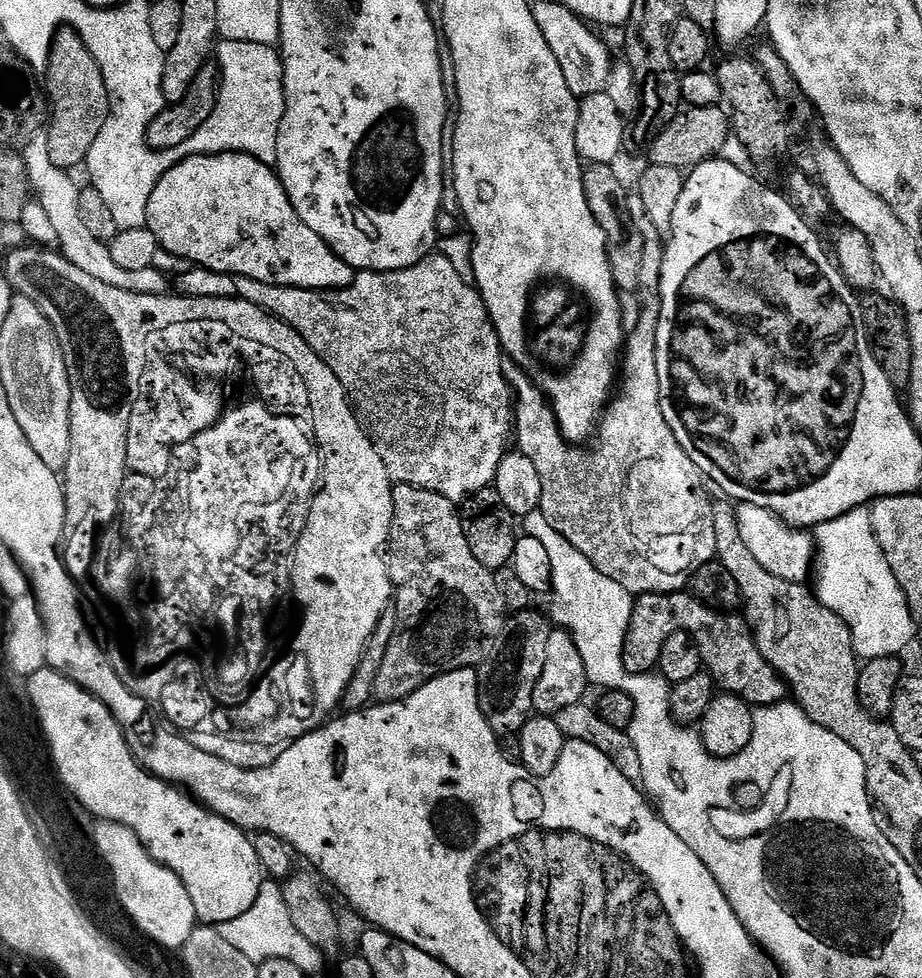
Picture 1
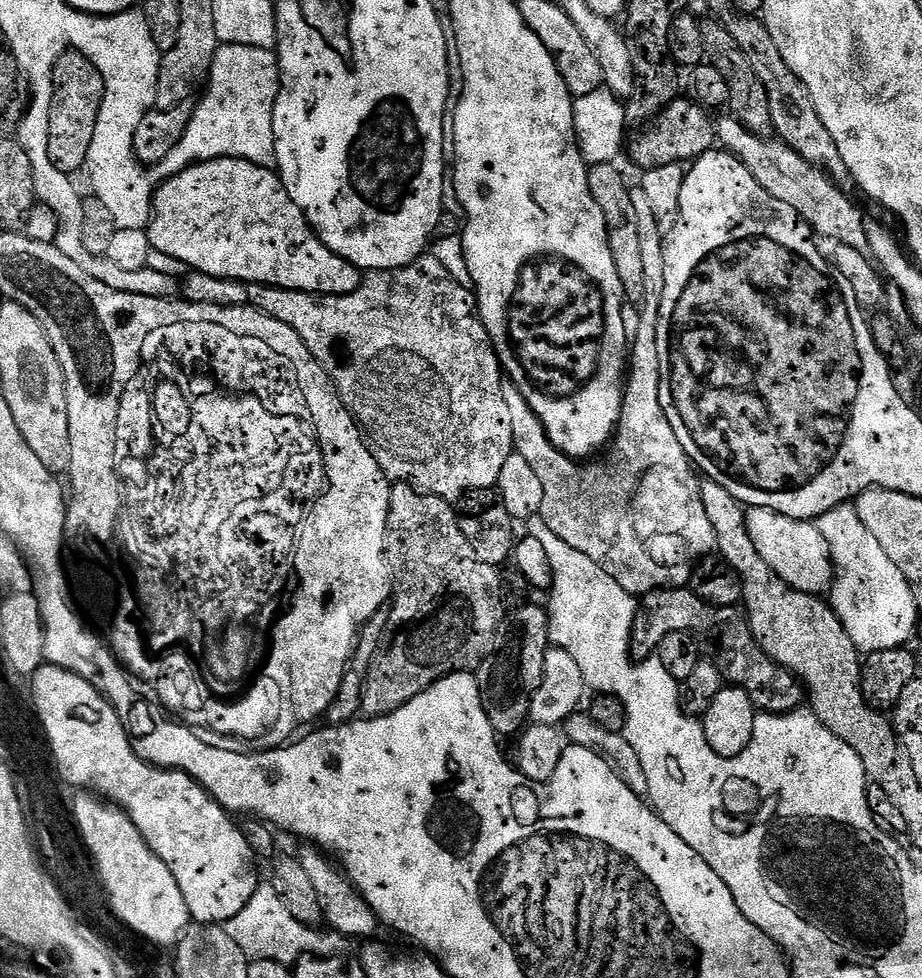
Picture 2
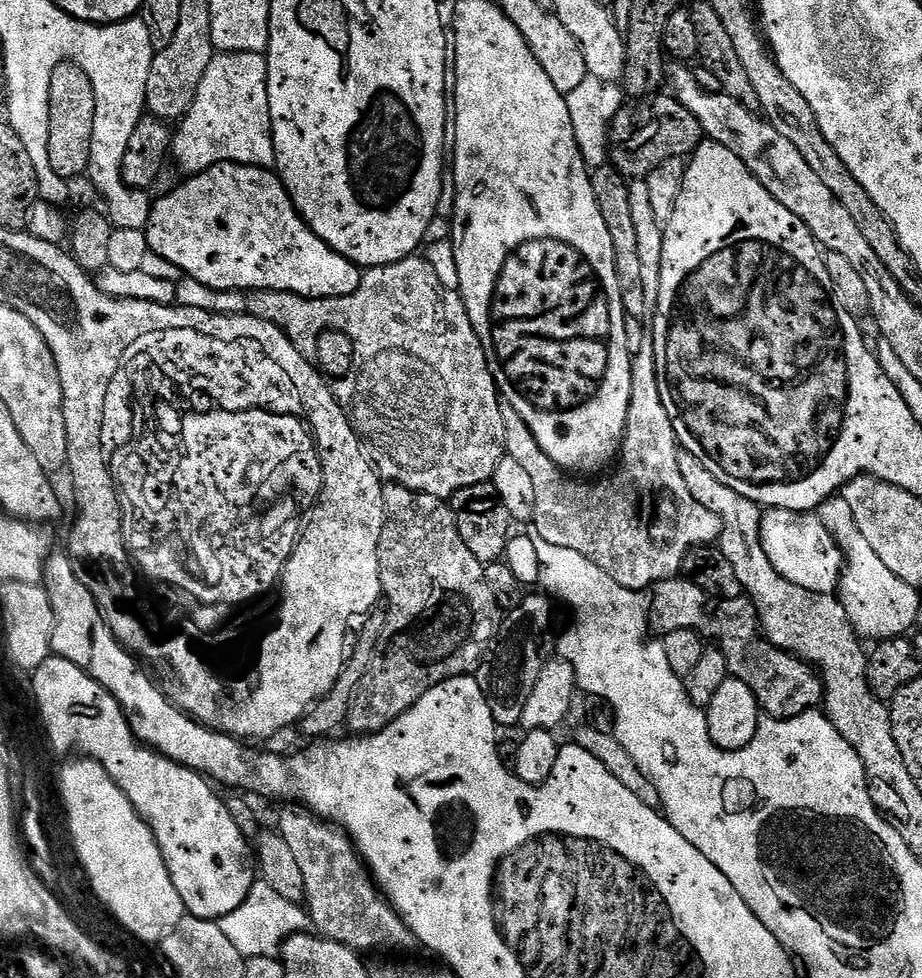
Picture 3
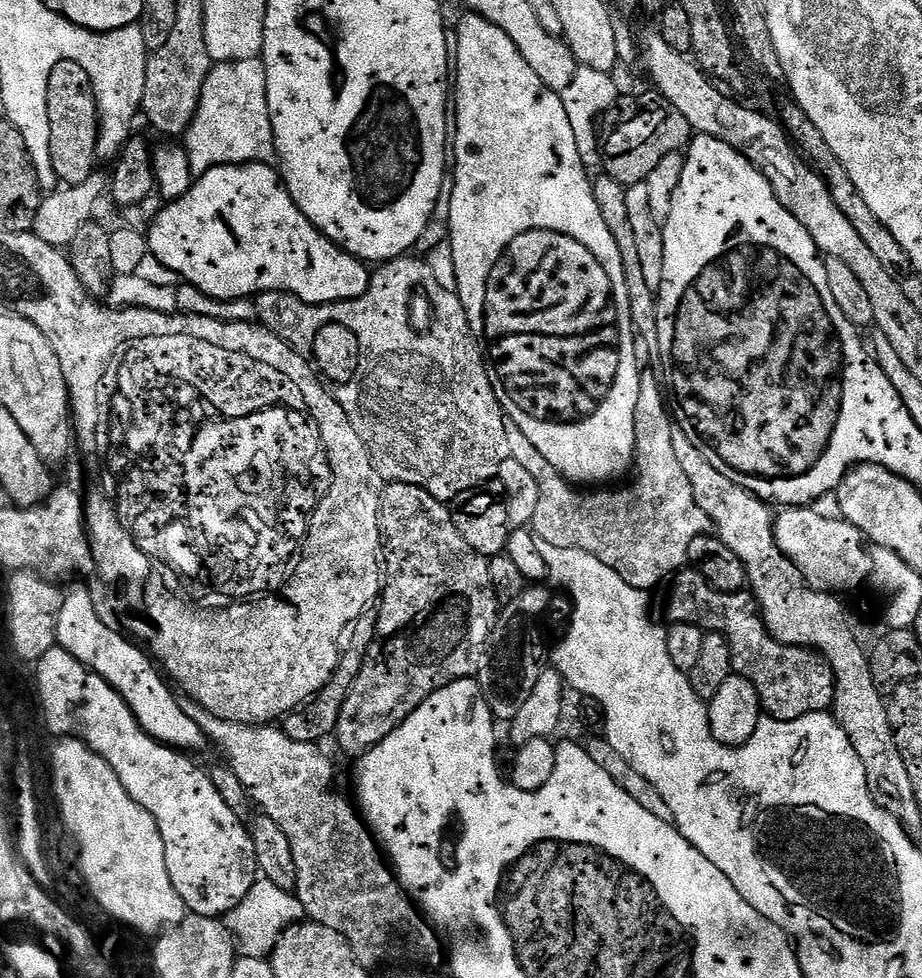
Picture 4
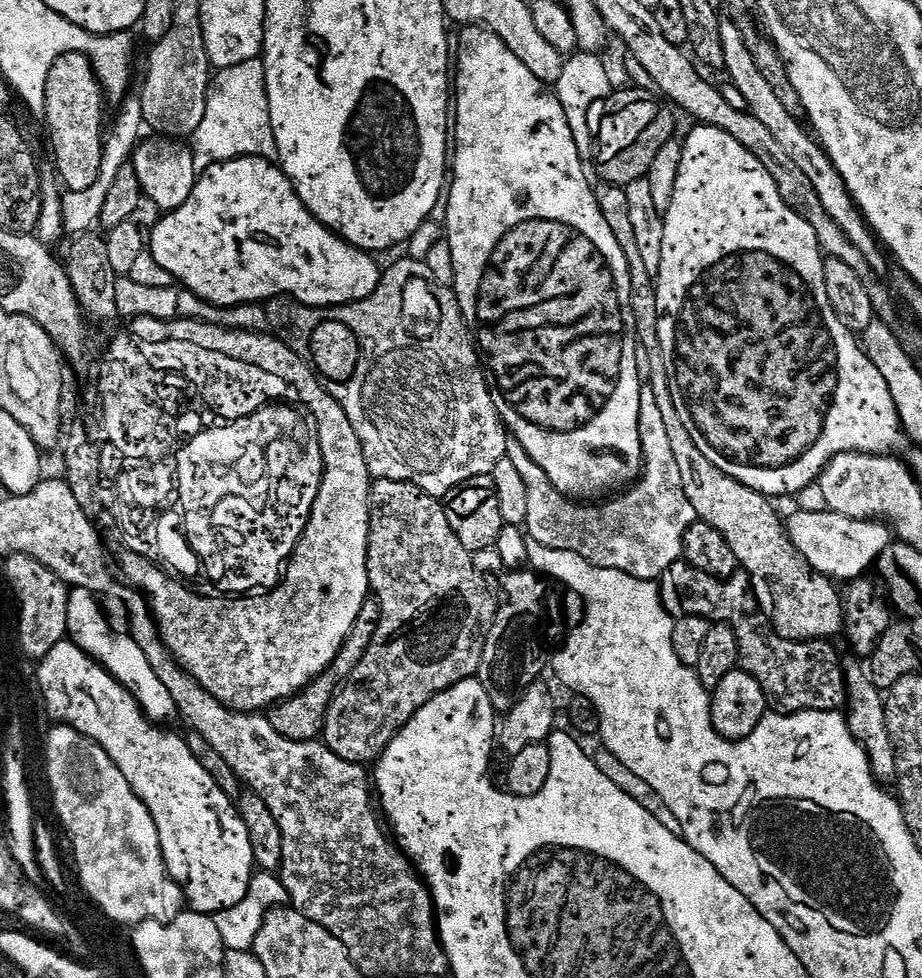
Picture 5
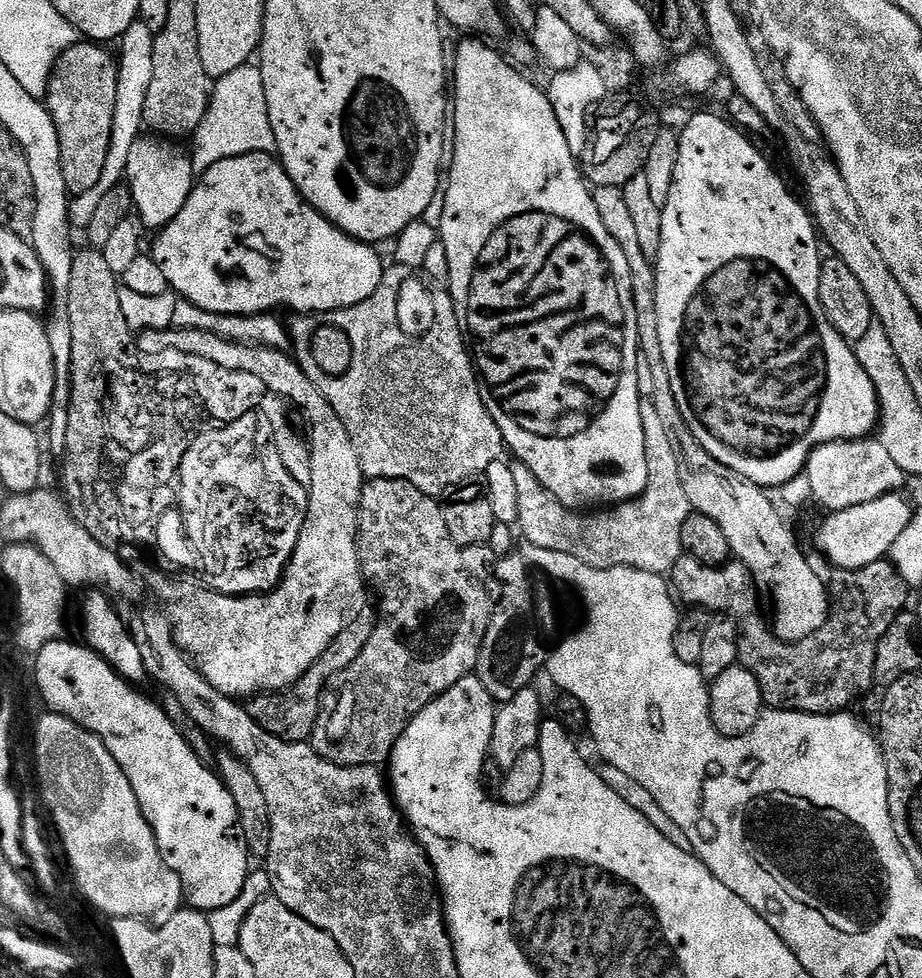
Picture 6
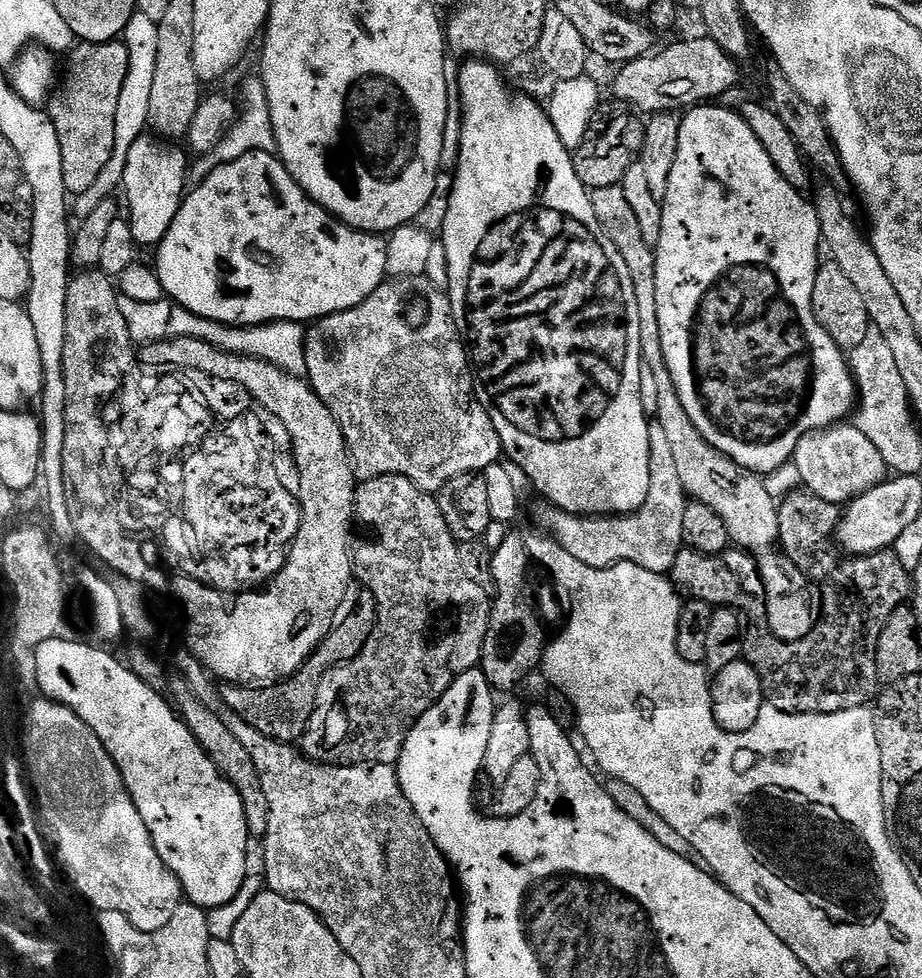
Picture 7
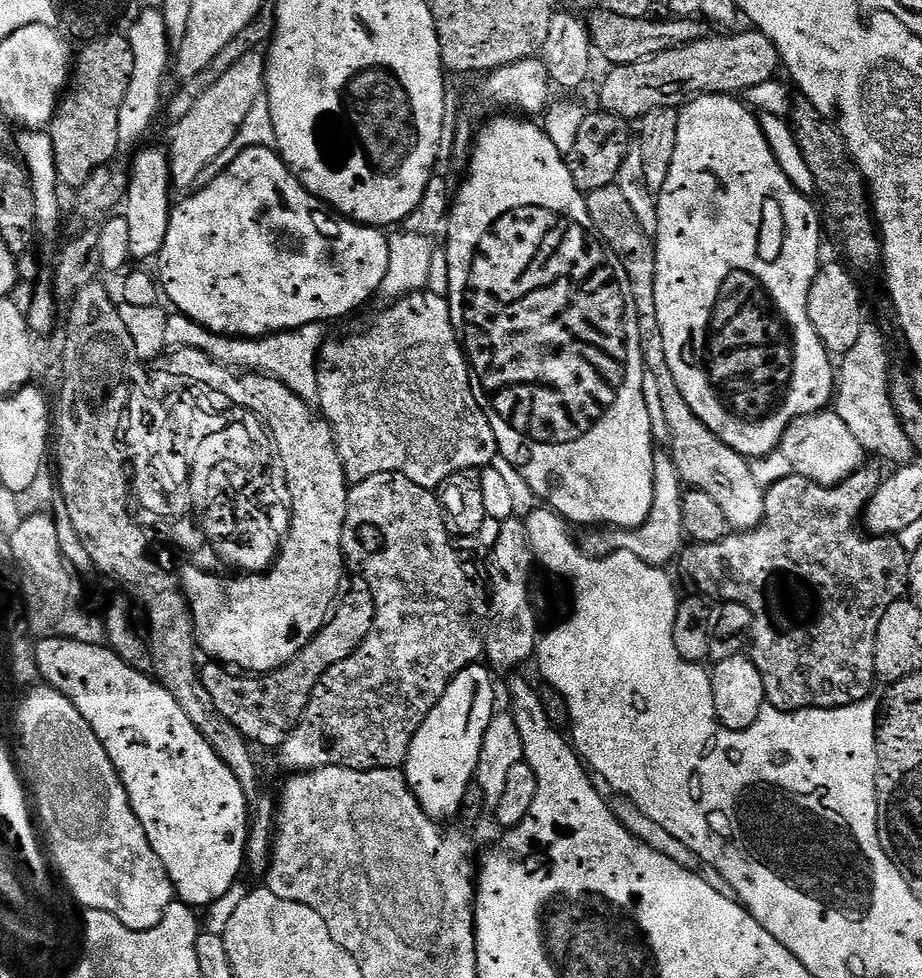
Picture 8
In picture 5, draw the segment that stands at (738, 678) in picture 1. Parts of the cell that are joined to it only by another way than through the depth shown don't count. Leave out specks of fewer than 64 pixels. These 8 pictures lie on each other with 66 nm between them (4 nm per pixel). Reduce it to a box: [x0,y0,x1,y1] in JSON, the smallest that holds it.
[662,558,848,716]

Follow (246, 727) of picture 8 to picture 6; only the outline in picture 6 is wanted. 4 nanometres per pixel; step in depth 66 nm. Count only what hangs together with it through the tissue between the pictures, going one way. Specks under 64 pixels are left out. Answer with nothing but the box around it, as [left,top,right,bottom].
[247,607,377,744]

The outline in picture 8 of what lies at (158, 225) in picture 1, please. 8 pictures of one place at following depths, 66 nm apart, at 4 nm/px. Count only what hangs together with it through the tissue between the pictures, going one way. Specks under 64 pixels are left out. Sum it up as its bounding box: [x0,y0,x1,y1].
[158,148,390,338]

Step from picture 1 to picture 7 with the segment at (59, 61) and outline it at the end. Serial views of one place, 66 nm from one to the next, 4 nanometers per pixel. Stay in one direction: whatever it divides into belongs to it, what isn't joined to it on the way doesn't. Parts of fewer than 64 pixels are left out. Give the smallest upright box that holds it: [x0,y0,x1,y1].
[46,39,130,197]

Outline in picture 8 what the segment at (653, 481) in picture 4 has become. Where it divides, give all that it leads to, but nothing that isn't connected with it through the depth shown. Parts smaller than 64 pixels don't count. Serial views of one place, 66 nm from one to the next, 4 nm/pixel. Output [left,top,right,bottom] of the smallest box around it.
[582,451,686,566]

